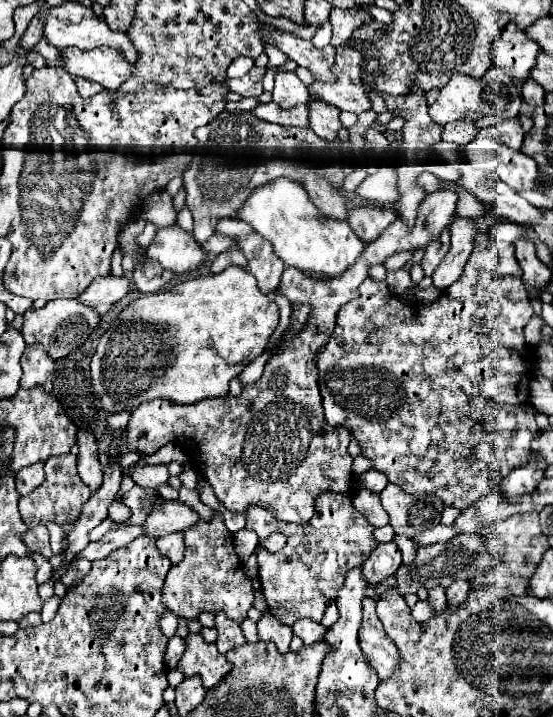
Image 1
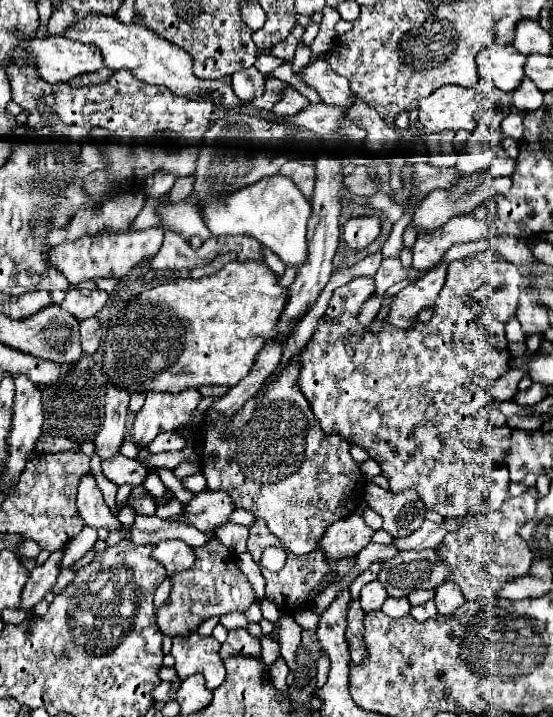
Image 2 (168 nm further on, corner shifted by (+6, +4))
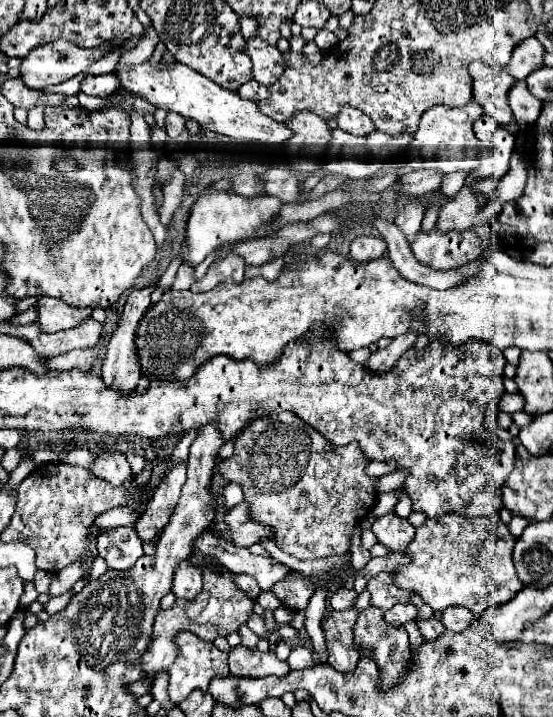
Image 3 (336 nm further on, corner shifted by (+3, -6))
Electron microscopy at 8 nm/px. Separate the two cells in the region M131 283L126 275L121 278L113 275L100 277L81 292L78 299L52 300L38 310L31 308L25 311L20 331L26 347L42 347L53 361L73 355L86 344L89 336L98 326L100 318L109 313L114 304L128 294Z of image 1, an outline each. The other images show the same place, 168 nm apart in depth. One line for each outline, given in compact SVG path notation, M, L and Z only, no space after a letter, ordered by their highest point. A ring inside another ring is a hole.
M113 275L100 277L81 292L78 299L85 307L93 309L99 317L103 317L118 300L128 294L131 283L126 275L121 278Z
M58 299L47 302L36 310L31 308L23 313L22 339L26 347L40 346L53 361L73 355L86 344L89 336L98 326L100 318L93 309L85 307L79 299Z

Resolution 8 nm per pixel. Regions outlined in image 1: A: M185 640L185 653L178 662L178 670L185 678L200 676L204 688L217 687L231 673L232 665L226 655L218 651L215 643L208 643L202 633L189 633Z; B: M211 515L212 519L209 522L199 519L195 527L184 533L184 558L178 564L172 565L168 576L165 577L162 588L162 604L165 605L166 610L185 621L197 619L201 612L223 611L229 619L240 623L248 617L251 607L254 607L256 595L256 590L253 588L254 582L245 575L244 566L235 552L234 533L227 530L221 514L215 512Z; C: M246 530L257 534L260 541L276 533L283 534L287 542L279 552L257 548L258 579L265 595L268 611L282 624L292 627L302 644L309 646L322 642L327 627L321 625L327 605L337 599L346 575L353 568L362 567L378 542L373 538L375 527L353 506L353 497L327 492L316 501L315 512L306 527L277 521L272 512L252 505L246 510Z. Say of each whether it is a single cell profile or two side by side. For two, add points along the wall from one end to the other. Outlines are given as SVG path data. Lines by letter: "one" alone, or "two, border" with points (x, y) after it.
A: one
B: one
C: two, border (318, 623), (312, 619), (301, 618), (292, 627)

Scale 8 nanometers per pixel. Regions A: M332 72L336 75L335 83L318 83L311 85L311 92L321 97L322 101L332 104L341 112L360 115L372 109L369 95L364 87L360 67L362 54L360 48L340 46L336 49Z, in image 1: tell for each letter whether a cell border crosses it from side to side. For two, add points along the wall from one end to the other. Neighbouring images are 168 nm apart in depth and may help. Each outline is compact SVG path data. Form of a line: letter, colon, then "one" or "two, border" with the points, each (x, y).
A: one

